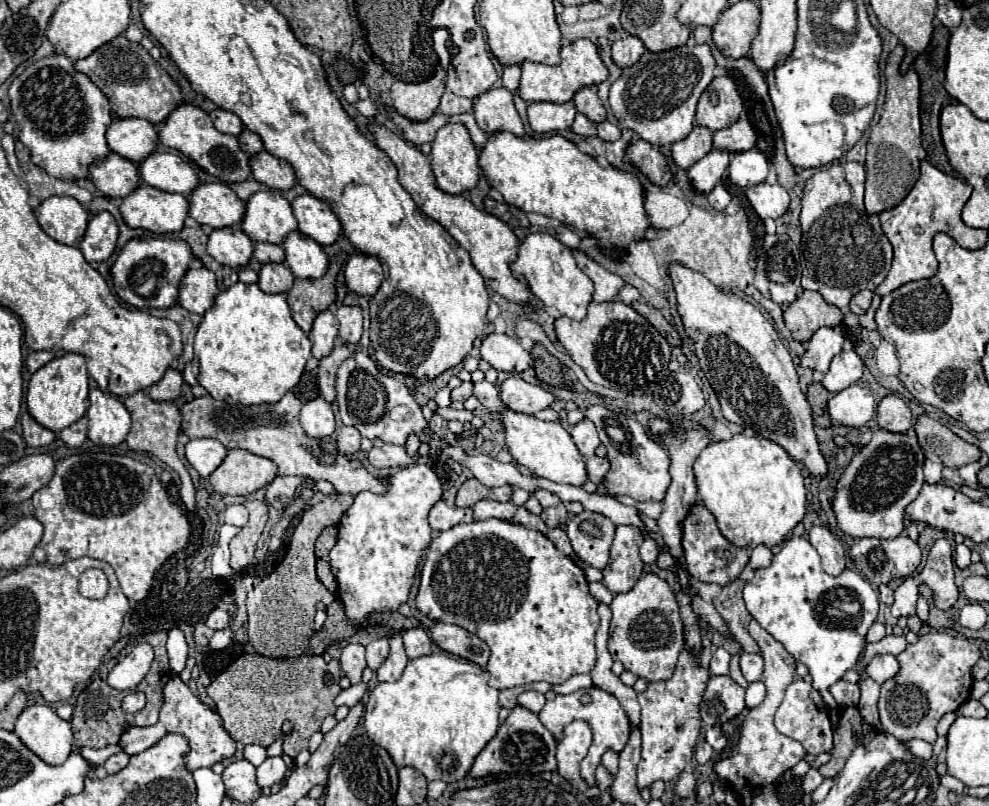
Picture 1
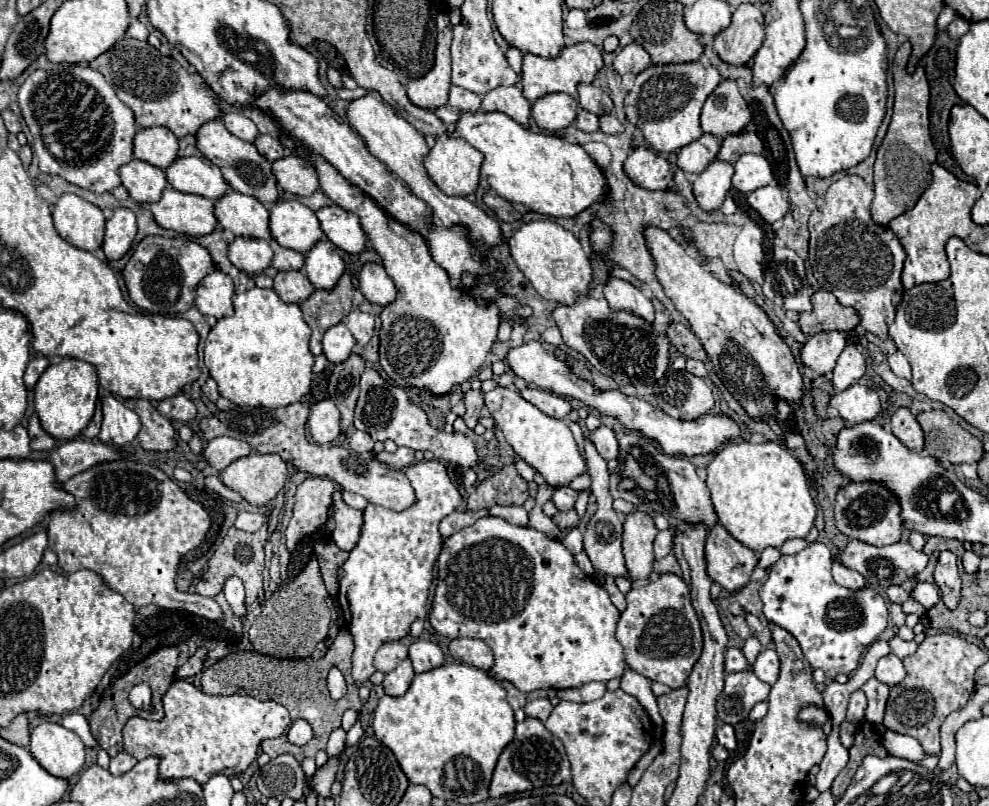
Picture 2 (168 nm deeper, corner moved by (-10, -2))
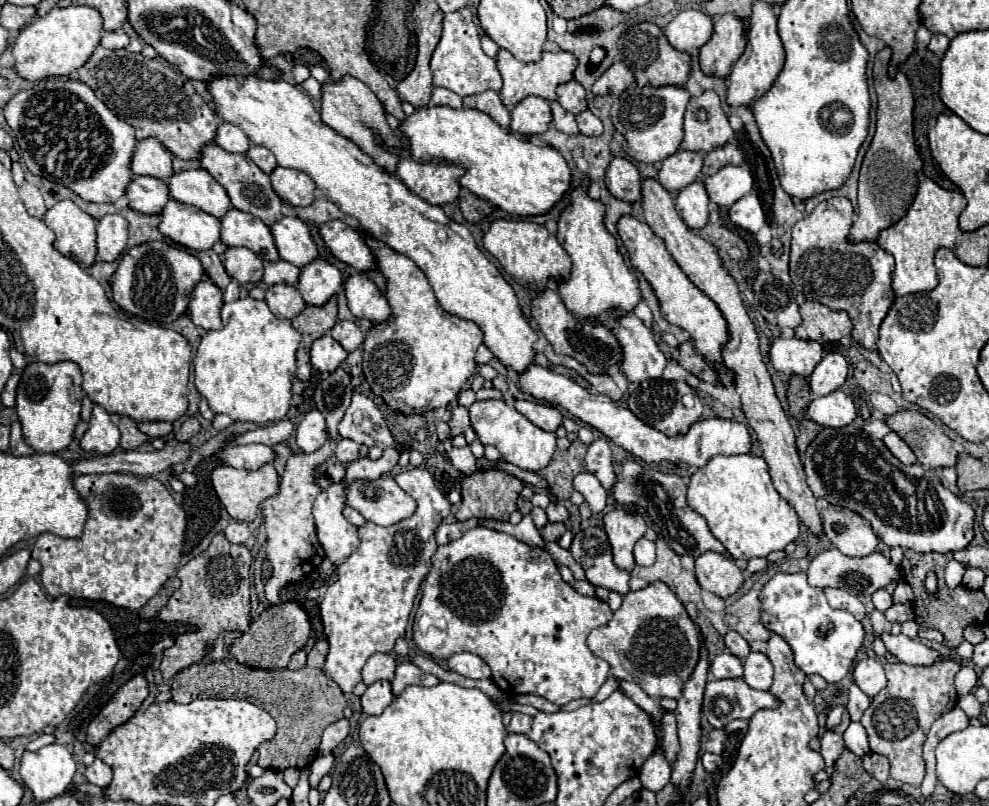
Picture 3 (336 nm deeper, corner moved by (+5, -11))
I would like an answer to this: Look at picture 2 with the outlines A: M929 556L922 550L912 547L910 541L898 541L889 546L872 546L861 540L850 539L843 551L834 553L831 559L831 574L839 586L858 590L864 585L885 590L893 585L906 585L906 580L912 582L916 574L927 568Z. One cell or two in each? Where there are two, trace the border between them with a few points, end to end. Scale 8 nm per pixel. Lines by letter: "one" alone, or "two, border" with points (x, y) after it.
A: two, border (837, 554), (836, 558), (848, 568), (855, 569), (864, 578), (865, 584)

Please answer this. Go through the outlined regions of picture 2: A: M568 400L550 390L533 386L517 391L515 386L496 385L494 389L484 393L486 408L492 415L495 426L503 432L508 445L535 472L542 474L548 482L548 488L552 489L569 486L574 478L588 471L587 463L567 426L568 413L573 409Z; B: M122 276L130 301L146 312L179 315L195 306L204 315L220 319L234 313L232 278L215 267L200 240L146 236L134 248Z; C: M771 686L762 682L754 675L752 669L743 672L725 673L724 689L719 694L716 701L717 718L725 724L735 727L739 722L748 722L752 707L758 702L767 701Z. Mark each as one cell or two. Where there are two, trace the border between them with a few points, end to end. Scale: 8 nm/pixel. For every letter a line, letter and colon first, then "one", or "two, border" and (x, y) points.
A: two, border (519, 391), (526, 400), (551, 417), (566, 419)
B: two, border (215, 268), (197, 284), (194, 305)
C: one

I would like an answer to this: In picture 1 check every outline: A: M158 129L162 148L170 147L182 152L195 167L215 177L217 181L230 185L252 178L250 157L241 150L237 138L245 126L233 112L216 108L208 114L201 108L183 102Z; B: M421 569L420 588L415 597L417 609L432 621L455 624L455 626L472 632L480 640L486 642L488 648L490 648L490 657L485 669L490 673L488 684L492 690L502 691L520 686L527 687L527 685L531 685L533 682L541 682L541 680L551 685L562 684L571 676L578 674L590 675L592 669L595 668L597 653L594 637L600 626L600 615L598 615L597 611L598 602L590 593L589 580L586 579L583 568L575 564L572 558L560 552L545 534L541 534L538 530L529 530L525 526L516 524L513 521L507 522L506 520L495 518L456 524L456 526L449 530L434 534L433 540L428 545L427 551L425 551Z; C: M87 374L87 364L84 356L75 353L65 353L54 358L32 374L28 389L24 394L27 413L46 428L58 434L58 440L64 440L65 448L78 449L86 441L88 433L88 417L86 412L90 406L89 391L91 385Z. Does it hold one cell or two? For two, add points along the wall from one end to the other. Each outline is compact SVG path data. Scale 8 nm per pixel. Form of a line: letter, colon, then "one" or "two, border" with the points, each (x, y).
A: two, border (209, 114), (213, 125), (219, 131), (237, 136)
B: one
C: two, border (85, 415), (62, 429), (58, 434)

